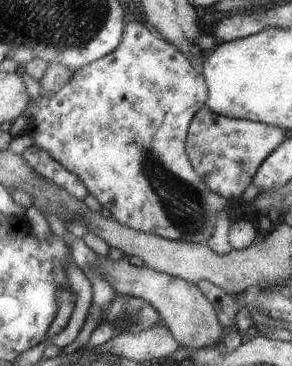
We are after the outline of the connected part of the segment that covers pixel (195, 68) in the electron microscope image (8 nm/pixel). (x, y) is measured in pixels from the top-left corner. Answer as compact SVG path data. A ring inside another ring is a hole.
M130 20L120 46L115 51L107 54L107 56L74 70L71 80L64 84L58 93L45 95L44 90L45 88L41 88L41 100L29 103L27 111L23 114L28 118L26 134L32 136L35 145L45 149L56 161L65 166L69 172L78 176L88 192L95 196L102 206L105 206L111 212L112 218L117 220L117 222L129 228L170 241L207 244L207 240L219 220L229 218L231 221L233 216L236 217L237 209L235 212L235 206L231 206L231 201L228 198L221 196L220 193L216 193L205 184L200 173L196 172L195 166L187 153L188 128L191 126L197 111L203 108L208 100L208 85L204 79L203 68L189 61L188 57L176 45L171 44L164 38L159 38L157 33L151 33L151 30L148 30L143 23Z

